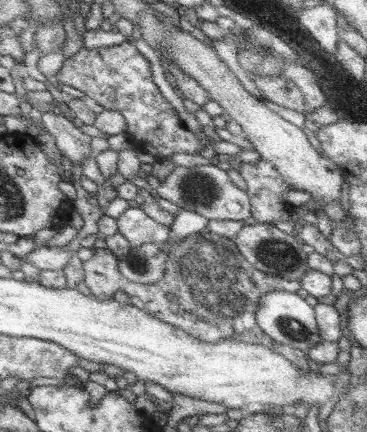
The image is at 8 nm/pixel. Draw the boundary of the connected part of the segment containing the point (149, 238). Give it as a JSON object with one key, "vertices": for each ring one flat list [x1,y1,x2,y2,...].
{"vertices":[[132,205,120,217,118,217,118,232,124,238,138,247,139,244,151,244,161,246,169,238,170,226,158,223,148,217,140,206]]}

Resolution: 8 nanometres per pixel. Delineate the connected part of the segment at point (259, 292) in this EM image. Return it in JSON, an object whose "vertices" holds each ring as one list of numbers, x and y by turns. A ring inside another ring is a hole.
{"vertices":[[206,230,181,238,172,243,168,250,164,276,155,283,137,283,118,272,116,256,106,249,95,249,94,256,83,263,84,282,90,294,100,300,113,297,116,290,128,296,137,296,144,302,144,308,155,319,167,322,187,335,208,344,222,339,238,339,245,343,260,343,288,359,303,373,310,371,307,355,299,348,277,343,270,338,256,322,256,311,262,296,273,290,296,293,301,288,299,280,288,280,262,273,252,267,238,252,233,239],[166,294,174,294,174,302]]}

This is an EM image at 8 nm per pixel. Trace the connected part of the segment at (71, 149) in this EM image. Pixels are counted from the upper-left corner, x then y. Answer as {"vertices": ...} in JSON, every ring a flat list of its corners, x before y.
{"vertices":[[42,113,40,120,43,127,54,137,60,153,70,162,82,166,84,160,93,154,91,137,83,134,71,121,62,116,62,113]]}

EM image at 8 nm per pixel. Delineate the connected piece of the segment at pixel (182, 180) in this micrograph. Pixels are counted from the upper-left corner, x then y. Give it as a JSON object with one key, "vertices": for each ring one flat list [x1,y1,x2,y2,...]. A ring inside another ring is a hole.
{"vertices":[[215,162,194,168,176,167,164,182,160,183,158,189,153,192,156,198,166,199,180,210,196,211,205,219,245,221,252,216,252,208,246,192,237,188,227,172,218,168]]}

